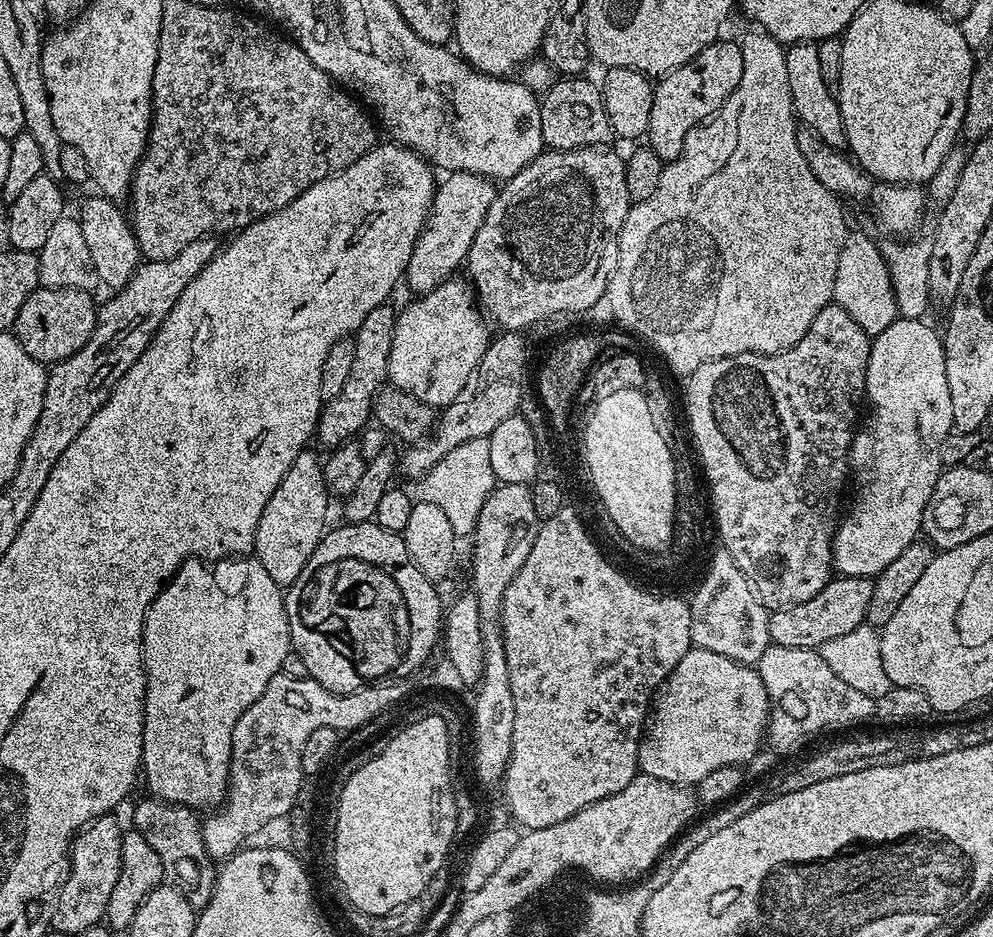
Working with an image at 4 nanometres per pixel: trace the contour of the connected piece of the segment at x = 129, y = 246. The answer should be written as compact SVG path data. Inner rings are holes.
M95 194L80 208L78 219L82 226L82 235L86 241L86 247L90 250L90 262L94 262L94 270L96 271L96 279L101 285L112 288L108 290L119 290L126 286L126 282L130 282L130 278L136 273L136 269L142 263L140 247L136 241L136 233L132 230L129 217L120 213L121 205L115 200L109 200L103 194Z

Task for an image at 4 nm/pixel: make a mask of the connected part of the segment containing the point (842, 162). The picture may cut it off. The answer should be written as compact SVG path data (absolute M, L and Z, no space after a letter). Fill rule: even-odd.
M807 126L797 127L798 150L802 150L802 158L806 158L806 166L814 170L814 178L826 186L836 196L852 200L868 200L872 196L872 208L876 211L876 220L888 232L896 238L904 238L907 232L918 227L919 220L923 218L924 202L926 203L926 192L920 186L897 186L894 184L885 184L883 182L875 185L876 189L872 192L874 181L851 155L843 151L831 148L814 130ZM844 155L844 156L843 156Z

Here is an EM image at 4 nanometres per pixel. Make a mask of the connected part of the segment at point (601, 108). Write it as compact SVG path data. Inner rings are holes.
M560 78L540 100L542 138L549 149L572 151L592 145L607 145L614 133L604 105L604 93L585 78Z

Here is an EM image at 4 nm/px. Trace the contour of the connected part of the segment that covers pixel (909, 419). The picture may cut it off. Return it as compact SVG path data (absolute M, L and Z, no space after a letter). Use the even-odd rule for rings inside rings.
M897 318L886 330L882 330L872 340L870 358L866 366L866 382L864 383L864 395L866 397L866 408L868 404L868 417L863 417L862 423L857 427L852 437L852 450L850 453L850 476L856 479L856 501L852 504L852 509L843 513L842 519L836 525L836 536L832 540L832 566L841 576L866 576L874 578L906 546L917 543L921 535L920 523L922 522L923 512L926 510L927 502L934 492L935 483L938 482L942 465L940 463L940 451L942 450L943 440L953 431L952 415L950 414L950 386L946 386L946 354L944 353L944 342L939 331L936 332L928 324L923 324L923 319L903 319Z

